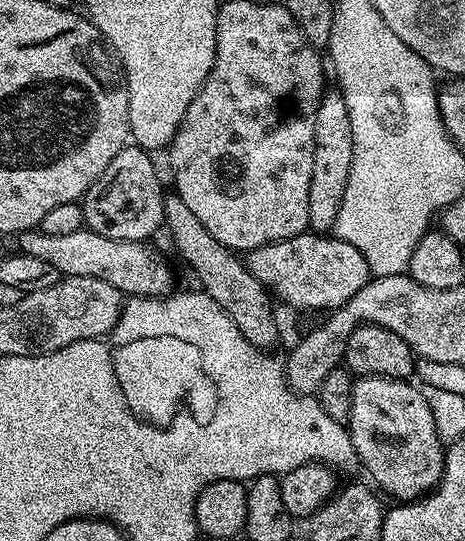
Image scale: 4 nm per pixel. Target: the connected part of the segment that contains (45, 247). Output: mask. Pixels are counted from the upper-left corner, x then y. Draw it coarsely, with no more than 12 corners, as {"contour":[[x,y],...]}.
{"contour":[[21,232],[18,251],[60,277],[127,298],[170,296],[166,258],[142,240]]}

